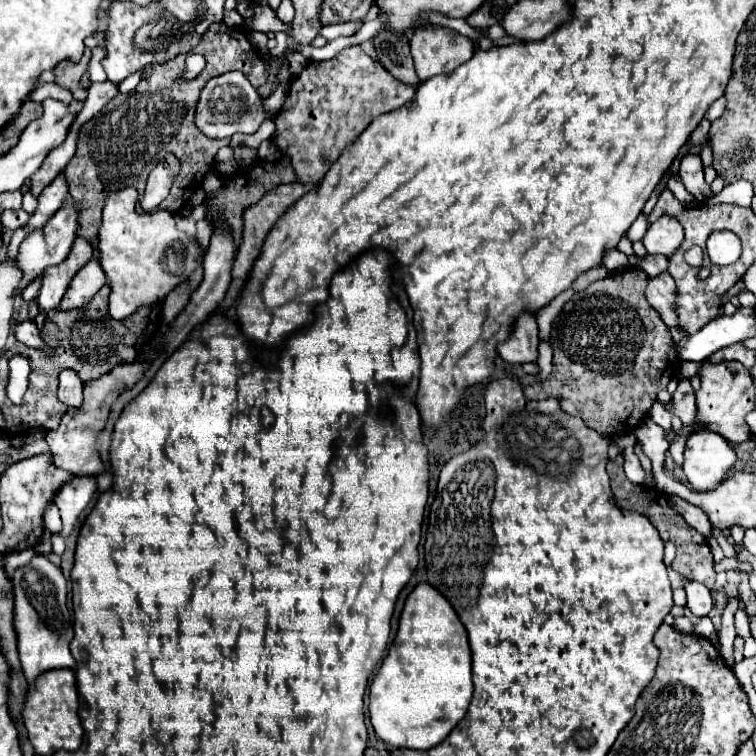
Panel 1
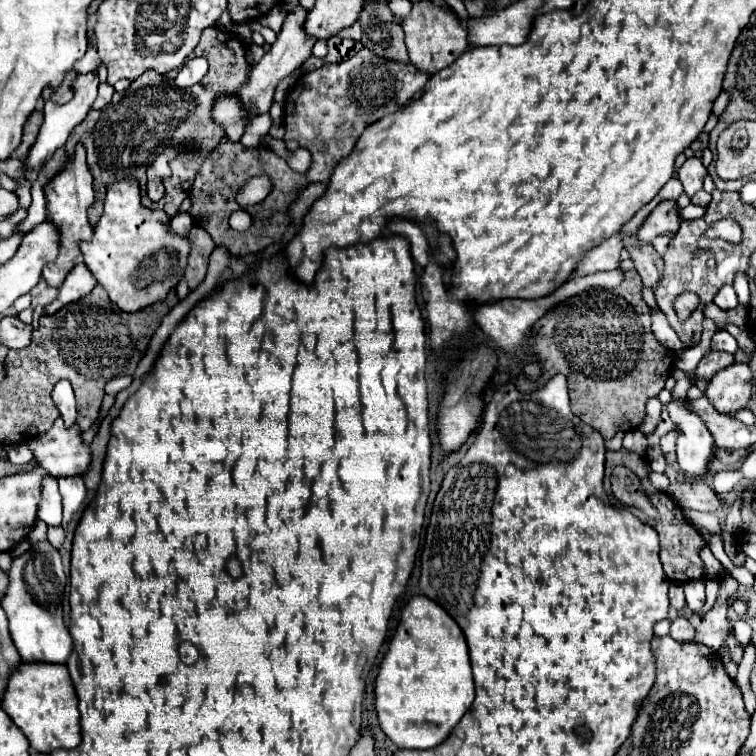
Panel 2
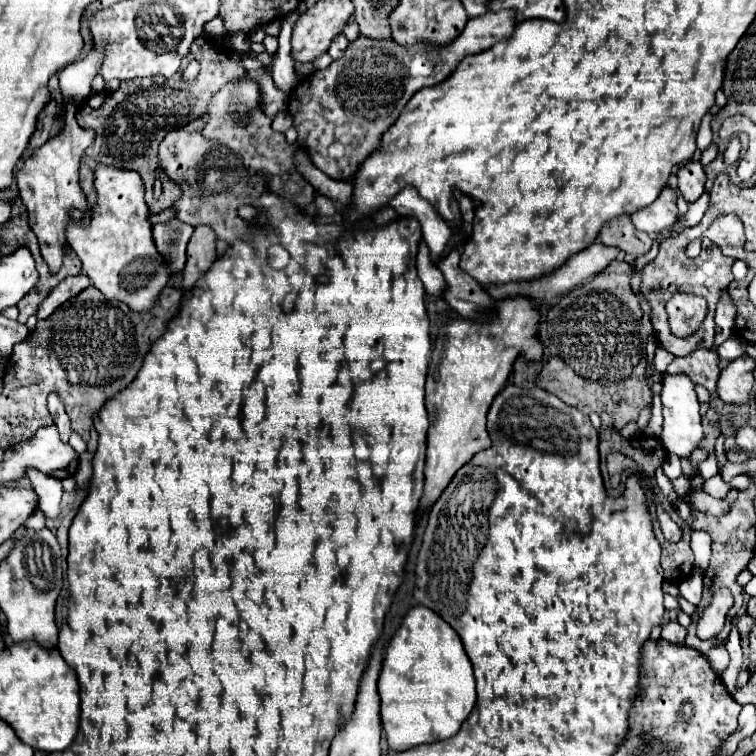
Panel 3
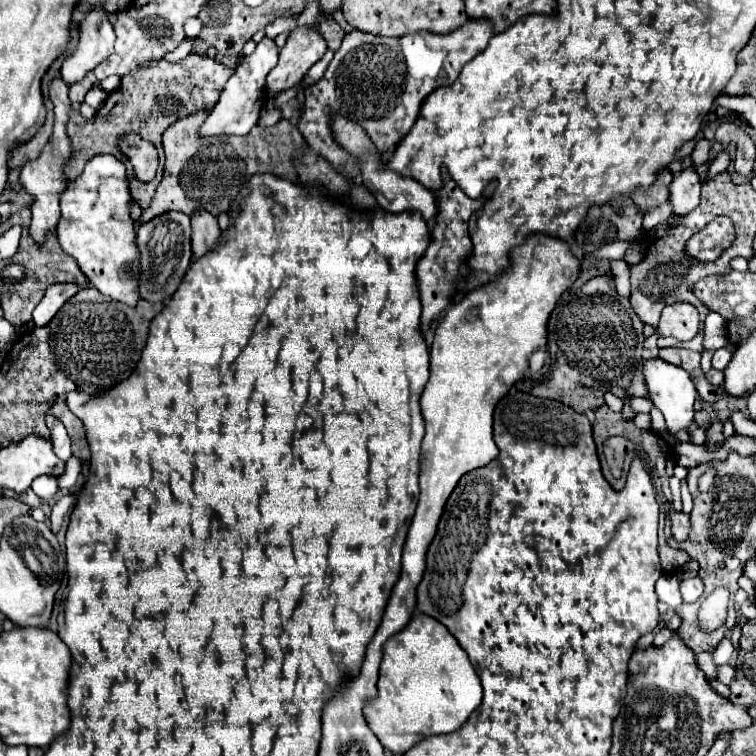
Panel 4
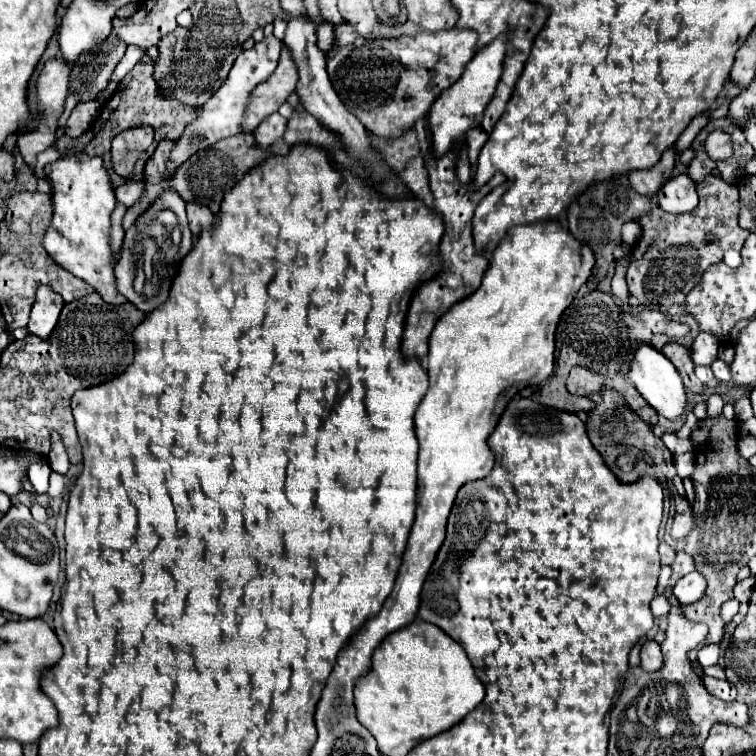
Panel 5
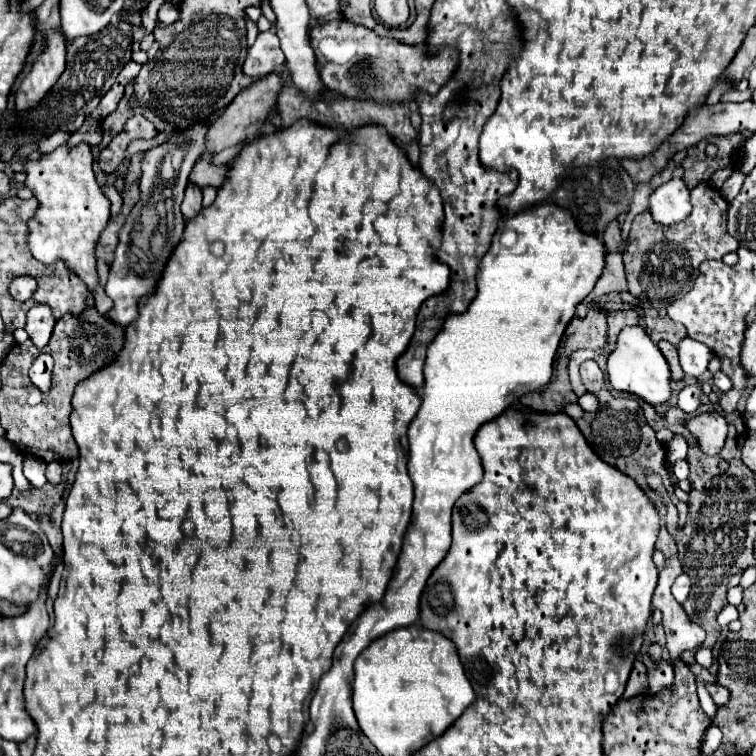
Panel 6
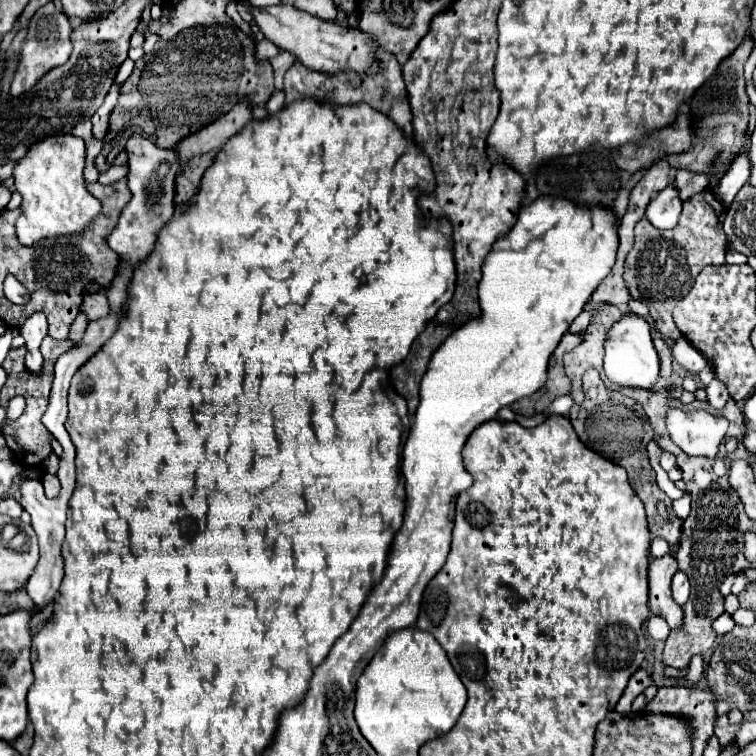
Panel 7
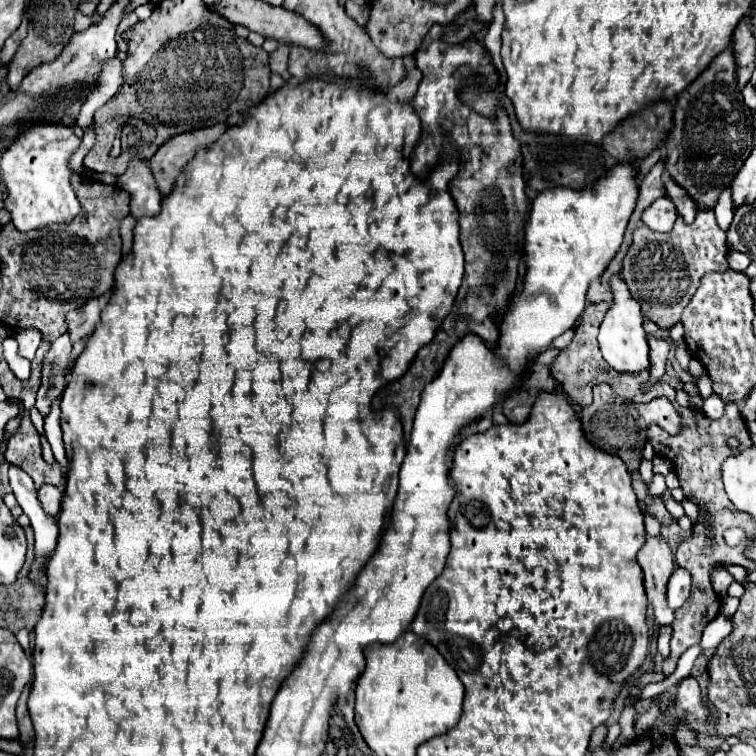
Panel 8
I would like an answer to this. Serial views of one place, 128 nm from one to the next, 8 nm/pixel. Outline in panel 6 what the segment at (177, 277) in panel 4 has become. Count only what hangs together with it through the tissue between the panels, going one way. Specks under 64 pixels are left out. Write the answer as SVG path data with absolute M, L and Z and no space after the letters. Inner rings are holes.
M274 30L258 34L254 48L248 48L248 56L244 60L242 72L250 78L261 78L284 64L284 54L280 50L280 42ZM210 120L196 122L192 128L176 132L166 144L156 146L144 154L142 160L142 198L132 208L126 224L120 230L120 242L114 252L114 262L110 268L110 278L106 284L106 294L114 300L114 308L108 312L110 318L128 326L138 318L140 298L152 296L162 278L162 272L180 244L186 228L186 218L180 212L180 204L184 200L184 192L188 186L188 174L196 162L196 158L204 152L206 134L210 128Z

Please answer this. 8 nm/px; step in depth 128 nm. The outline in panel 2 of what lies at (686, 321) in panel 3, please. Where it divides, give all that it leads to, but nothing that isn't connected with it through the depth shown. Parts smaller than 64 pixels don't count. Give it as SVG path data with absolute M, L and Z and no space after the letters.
M692 292L680 294L680 298L676 300L676 314L680 314L680 318L686 318L694 310L694 306L698 306L698 298Z

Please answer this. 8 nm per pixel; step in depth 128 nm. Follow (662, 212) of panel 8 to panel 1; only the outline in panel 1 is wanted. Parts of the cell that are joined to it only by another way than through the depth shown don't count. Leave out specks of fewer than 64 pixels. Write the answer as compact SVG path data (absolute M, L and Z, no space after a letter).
M686 154L680 162L680 170L678 176L682 180L682 184L686 186L686 190L698 200L704 202L712 196L710 186L704 182L704 166L698 154Z

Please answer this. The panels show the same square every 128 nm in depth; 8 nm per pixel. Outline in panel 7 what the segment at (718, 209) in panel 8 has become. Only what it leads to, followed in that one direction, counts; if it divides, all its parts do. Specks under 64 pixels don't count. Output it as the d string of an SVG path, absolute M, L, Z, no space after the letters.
M748 154L736 156L736 160L730 166L730 170L720 180L720 186L714 190L716 198L720 198L720 202L724 206L730 206L734 196L736 196L736 192L748 182L750 174L752 174L752 162L750 162Z

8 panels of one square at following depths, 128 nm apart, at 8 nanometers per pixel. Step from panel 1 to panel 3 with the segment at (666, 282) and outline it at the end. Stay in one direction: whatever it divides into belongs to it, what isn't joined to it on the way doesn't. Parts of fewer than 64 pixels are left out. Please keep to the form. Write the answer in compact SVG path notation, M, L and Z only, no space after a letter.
M620 216L620 218L608 222L608 226L604 226L604 230L600 230L600 238L596 242L600 242L600 240L606 240L602 244L616 246L636 258L648 254L652 248L652 236L636 230L630 222L630 216Z

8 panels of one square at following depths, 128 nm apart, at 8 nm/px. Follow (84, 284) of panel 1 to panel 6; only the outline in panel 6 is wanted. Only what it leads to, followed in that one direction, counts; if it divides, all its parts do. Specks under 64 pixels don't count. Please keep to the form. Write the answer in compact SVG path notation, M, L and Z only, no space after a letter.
M34 304L30 310L28 310L28 318L26 318L26 332L28 336L32 338L32 342L42 350L48 340L50 340L50 334L54 330L54 324L56 324L56 318L52 314L52 308L48 304Z

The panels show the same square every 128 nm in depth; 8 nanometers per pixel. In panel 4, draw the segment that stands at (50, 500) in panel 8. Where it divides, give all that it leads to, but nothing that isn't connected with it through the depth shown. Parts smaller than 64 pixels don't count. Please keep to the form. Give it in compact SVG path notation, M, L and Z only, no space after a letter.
M52 412L46 414L46 424L50 428L50 438L54 442L54 450L56 450L56 456L60 456L60 460L68 460L72 456L72 450L70 450L70 438L68 438L68 432L62 424L62 420L58 416L54 416Z

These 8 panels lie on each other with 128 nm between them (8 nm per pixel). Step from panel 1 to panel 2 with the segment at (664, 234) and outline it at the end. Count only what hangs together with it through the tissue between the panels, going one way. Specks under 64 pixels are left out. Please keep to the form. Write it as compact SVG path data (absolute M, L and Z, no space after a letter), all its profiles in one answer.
M664 200L660 202L650 216L646 218L646 222L640 226L638 230L638 240L640 242L652 242L656 236L674 236L678 232L678 212L676 212L676 202L674 200Z

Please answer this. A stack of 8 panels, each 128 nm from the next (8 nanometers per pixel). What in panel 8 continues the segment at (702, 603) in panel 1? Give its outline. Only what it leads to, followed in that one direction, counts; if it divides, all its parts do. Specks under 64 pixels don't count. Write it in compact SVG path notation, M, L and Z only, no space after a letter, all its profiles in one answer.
M676 568L670 582L668 582L668 606L672 610L680 608L688 600L690 588L692 588L692 580L690 580L688 570Z

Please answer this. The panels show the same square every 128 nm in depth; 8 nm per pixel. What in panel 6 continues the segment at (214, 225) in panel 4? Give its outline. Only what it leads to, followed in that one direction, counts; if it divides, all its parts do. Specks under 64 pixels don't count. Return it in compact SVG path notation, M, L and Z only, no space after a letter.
M188 184L186 196L184 196L184 202L182 202L182 214L184 214L186 220L192 220L200 212L202 212L202 192L196 190L196 186Z

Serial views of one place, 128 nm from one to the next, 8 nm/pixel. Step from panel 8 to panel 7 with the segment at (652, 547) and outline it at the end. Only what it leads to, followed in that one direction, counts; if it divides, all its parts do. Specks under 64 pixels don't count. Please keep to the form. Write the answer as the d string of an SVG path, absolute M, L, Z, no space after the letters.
M666 554L662 558L650 560L648 578L650 578L650 610L652 614L662 616L672 630L680 630L684 616L682 608L674 602L670 594L670 582L672 576L678 572L678 562L672 554Z

